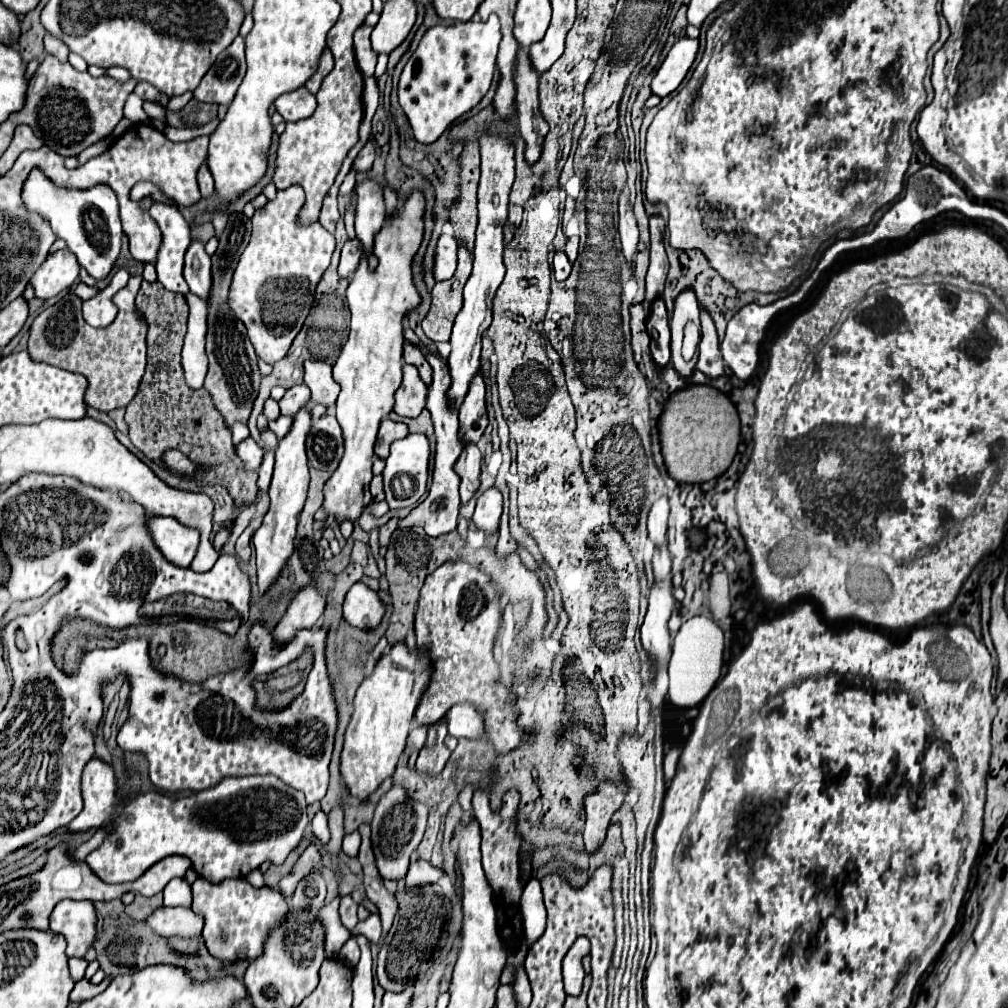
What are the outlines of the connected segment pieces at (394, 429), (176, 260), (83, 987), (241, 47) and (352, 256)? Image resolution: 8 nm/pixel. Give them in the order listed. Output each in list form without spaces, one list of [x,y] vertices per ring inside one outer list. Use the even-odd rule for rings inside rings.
[[[383,417],[383,423],[379,427],[379,435],[377,435],[377,443],[375,443],[375,455],[379,455],[381,459],[387,459],[389,455],[389,445],[397,439],[403,439],[407,435],[407,425],[399,423],[399,421],[391,421],[387,417]]]
[[[153,203],[149,215],[157,221],[163,231],[163,243],[157,257],[157,279],[167,291],[187,293],[189,287],[183,279],[183,255],[191,245],[189,225],[181,211],[173,203]]]
[[[105,977],[99,985],[93,985],[89,979],[81,979],[81,981],[77,981],[75,987],[73,987],[73,991],[71,991],[71,1001],[81,1003],[81,1001],[87,1001],[87,999],[93,999],[95,995],[103,993],[103,991],[109,987],[111,979],[113,979],[113,977]]]
[[[237,37],[211,65],[193,91],[195,99],[204,103],[229,105],[237,93],[237,87],[245,75],[245,41]]]
[[[357,239],[347,241],[347,243],[343,245],[343,249],[341,249],[339,275],[345,277],[345,279],[349,279],[349,277],[355,273],[355,269],[357,269],[357,265],[359,265],[361,257],[363,257],[363,247],[361,247],[361,243],[359,243]]]

